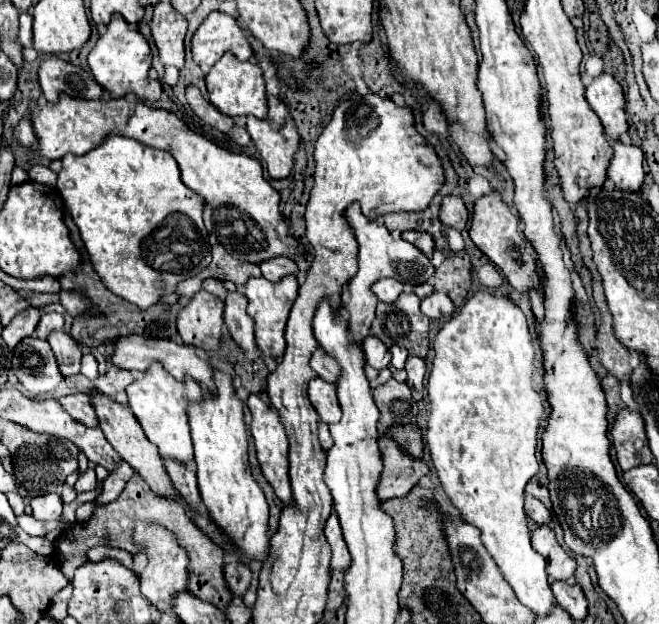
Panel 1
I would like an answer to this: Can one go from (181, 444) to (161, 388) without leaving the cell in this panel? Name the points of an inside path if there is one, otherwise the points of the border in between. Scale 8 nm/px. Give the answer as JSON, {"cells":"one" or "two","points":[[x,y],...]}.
{"cells":"one","points":[[175,414]]}

